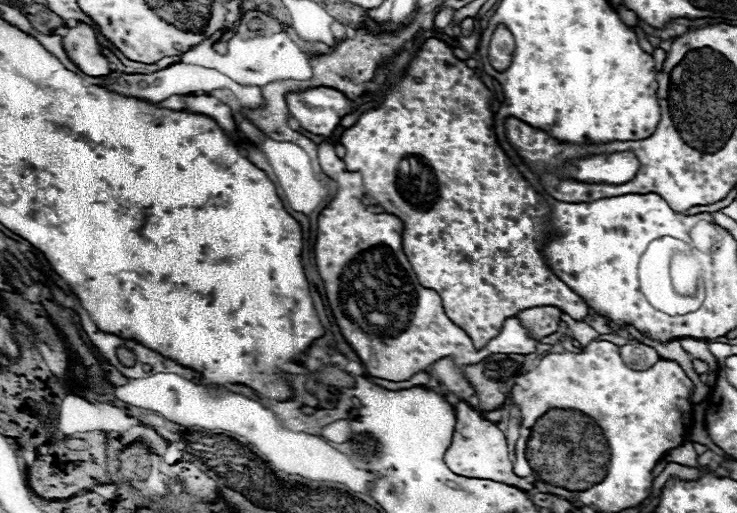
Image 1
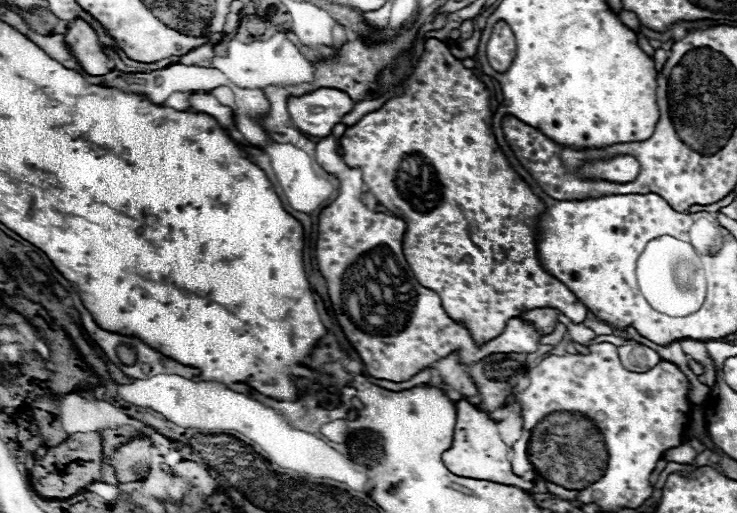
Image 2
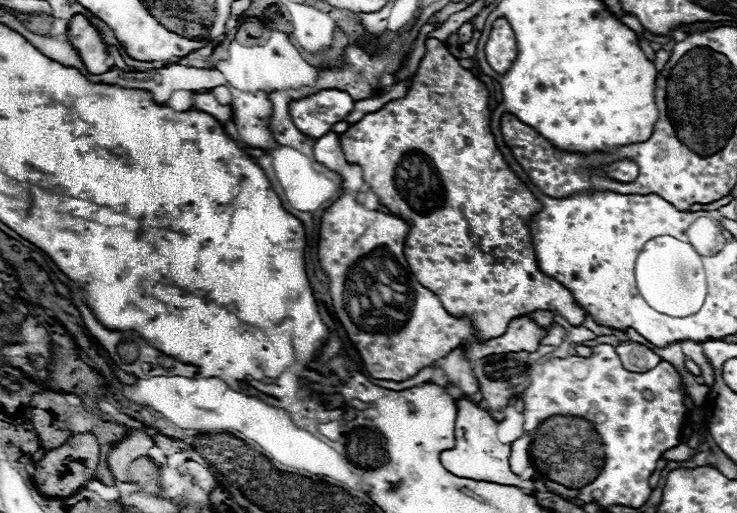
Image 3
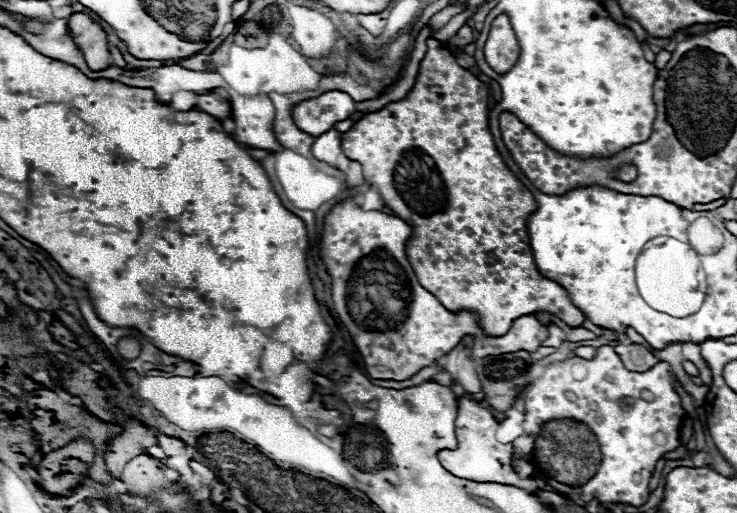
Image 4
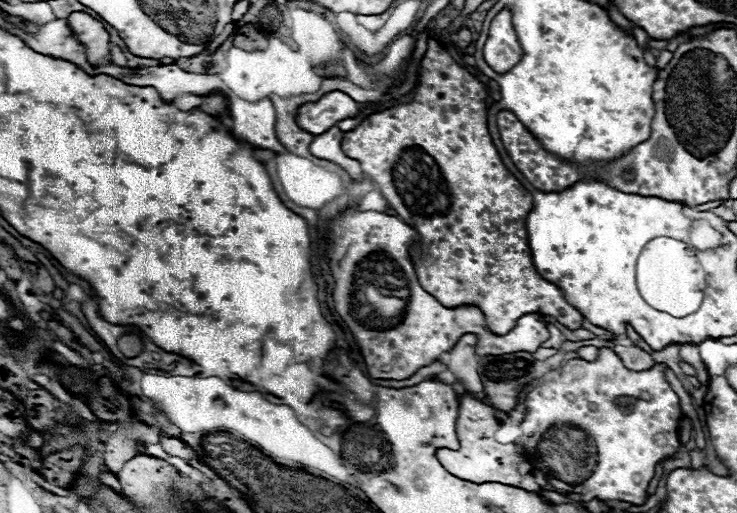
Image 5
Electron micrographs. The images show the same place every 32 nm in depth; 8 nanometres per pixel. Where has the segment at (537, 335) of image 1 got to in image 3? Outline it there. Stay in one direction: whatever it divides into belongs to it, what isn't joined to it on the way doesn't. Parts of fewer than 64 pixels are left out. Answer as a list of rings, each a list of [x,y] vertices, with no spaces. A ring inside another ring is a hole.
[[[534,310],[534,312],[530,312],[530,314],[526,314],[528,318],[532,318],[540,328],[544,328],[546,332],[554,326],[554,316],[556,316],[556,312],[550,312],[550,310]]]

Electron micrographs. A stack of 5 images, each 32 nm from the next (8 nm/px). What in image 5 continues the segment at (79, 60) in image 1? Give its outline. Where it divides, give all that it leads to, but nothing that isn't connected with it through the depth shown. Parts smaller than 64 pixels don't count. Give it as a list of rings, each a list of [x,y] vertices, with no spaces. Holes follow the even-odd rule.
[[[72,12],[68,16],[68,26],[72,28],[74,38],[86,48],[86,58],[92,66],[108,62],[106,58],[110,56],[110,40],[108,32],[98,20],[84,12]]]

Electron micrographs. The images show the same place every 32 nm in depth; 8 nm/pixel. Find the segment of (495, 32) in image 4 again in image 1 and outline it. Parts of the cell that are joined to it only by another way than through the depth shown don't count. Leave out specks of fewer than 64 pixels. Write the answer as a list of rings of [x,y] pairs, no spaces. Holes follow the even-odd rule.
[[[498,26],[492,34],[492,42],[488,48],[488,58],[494,70],[506,70],[512,62],[514,54],[514,36],[506,26]]]

